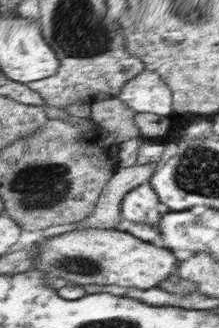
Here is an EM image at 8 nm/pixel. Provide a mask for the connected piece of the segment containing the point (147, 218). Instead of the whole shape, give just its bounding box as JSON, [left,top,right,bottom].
[122,182,164,226]

